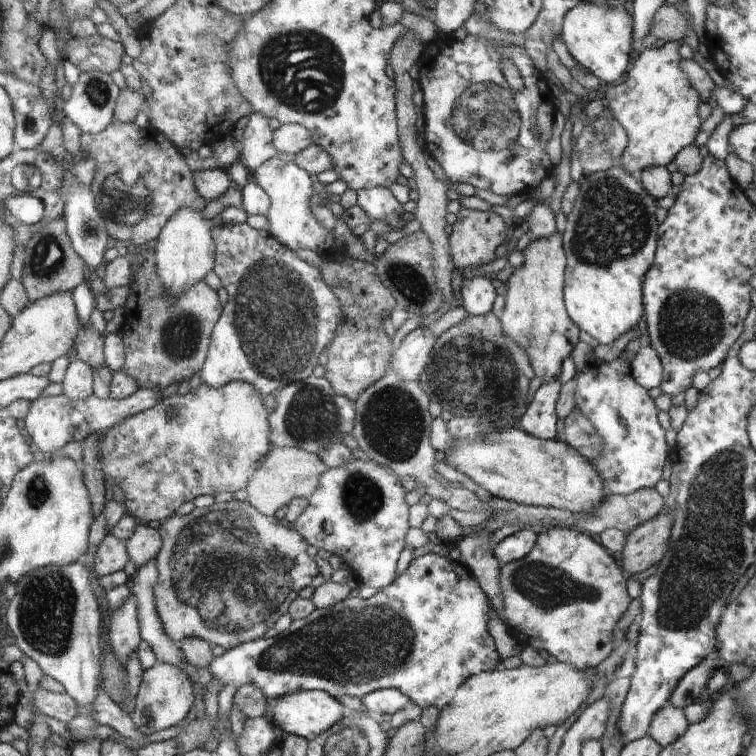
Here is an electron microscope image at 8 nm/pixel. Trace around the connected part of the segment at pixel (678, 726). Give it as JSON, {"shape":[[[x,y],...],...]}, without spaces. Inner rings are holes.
{"shape":[[[667,703],[653,718],[648,737],[665,748],[681,738],[687,732],[688,726],[684,710]]]}

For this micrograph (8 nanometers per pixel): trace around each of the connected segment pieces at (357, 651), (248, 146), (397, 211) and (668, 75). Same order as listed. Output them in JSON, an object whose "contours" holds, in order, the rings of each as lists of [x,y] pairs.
{"contours":[[[[424,554],[419,558],[415,558],[410,562],[410,565],[403,574],[398,576],[398,580],[387,589],[378,592],[368,600],[363,600],[360,597],[346,598],[332,607],[324,609],[315,609],[312,614],[304,619],[293,620],[288,630],[284,630],[274,638],[260,638],[257,641],[248,642],[245,645],[240,645],[235,649],[229,649],[222,656],[214,656],[210,669],[214,680],[218,685],[235,686],[240,688],[245,684],[260,688],[260,692],[264,694],[267,702],[276,702],[278,698],[285,697],[286,694],[292,694],[302,691],[320,690],[340,700],[342,696],[358,697],[362,699],[370,693],[382,689],[400,690],[404,696],[408,696],[410,702],[419,706],[422,710],[434,706],[438,709],[448,706],[458,694],[460,688],[465,685],[471,677],[476,677],[480,673],[494,671],[496,662],[500,662],[500,654],[494,648],[494,640],[488,632],[488,604],[489,596],[485,594],[485,590],[481,587],[479,579],[473,572],[460,561],[451,561],[449,557],[444,557],[438,554]]],[[[254,114],[250,118],[242,140],[238,143],[240,149],[239,160],[252,173],[268,159],[295,163],[296,155],[278,152],[272,146],[273,130],[269,126],[269,119],[262,114]]],[[[382,186],[357,191],[357,206],[360,206],[370,220],[381,221],[390,226],[391,230],[400,230],[402,222],[402,204],[393,196],[392,189]]],[[[668,42],[646,48],[644,53],[636,56],[626,80],[610,86],[600,95],[606,113],[624,128],[628,136],[628,146],[619,164],[630,174],[639,174],[650,166],[666,167],[694,142],[700,132],[700,122],[703,122],[698,116],[700,95],[680,66],[679,45],[680,42]]]]}

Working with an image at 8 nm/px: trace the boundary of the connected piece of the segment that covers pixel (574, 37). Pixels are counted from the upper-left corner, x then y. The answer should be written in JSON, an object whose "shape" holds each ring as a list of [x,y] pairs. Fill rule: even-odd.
{"shape":[[[582,3],[566,14],[561,38],[578,65],[584,66],[602,84],[610,84],[628,70],[632,50],[632,20],[624,7]]]}

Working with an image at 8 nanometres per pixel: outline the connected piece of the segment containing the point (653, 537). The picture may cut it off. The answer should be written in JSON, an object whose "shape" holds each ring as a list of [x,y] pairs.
{"shape":[[[662,510],[656,518],[627,534],[626,545],[622,550],[622,566],[626,573],[631,577],[637,576],[664,560],[672,537],[673,523],[674,511]]]}

